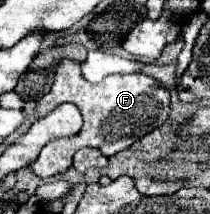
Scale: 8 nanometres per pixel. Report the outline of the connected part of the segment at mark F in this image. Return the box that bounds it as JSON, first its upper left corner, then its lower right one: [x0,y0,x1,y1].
[31,61,169,177]

